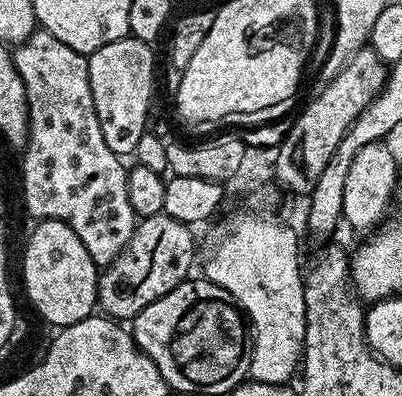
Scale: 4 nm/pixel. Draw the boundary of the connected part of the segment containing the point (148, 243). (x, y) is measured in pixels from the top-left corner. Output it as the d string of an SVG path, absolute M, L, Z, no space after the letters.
M164 213L142 219L137 224L122 252L110 262L98 277L98 307L115 321L130 321L152 301L164 297L176 285L180 285L191 274L190 266L194 263L194 235L191 224L181 223Z

